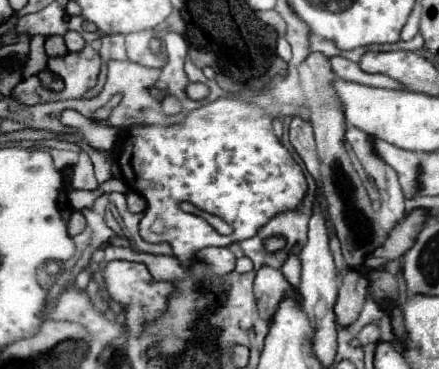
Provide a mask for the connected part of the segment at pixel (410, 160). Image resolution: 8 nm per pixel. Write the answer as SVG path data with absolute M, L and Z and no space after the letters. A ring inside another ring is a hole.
M373 138L375 144L375 152L389 164L395 168L401 188L405 192L405 198L413 198L417 194L417 174L419 174L419 164L421 164L421 154L417 152L409 152L409 150L401 150L395 148L379 138Z

